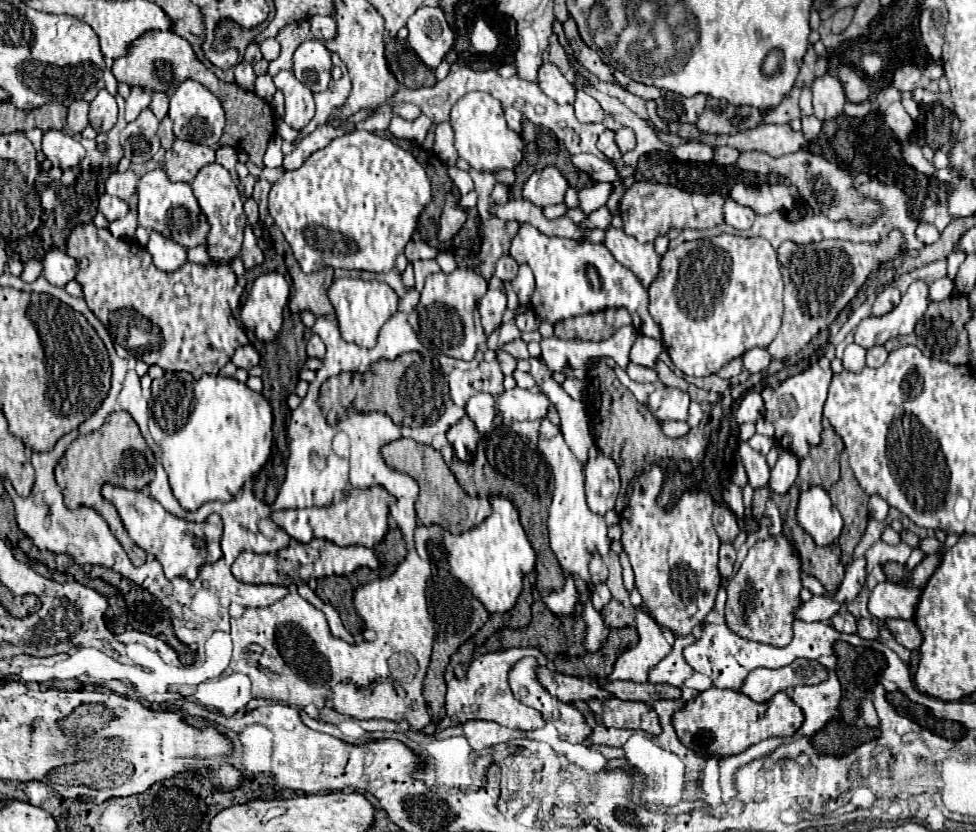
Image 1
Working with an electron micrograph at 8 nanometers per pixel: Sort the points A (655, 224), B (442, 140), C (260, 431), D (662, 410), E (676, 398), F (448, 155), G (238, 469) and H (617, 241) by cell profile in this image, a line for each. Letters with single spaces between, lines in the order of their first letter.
A
B F
C G
D E
H

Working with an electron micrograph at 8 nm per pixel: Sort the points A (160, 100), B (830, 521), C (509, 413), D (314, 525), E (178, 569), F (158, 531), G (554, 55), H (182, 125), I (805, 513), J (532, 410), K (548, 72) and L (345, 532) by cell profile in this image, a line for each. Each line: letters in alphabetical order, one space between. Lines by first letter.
A
B I
C J
D L
E F
G
H
K

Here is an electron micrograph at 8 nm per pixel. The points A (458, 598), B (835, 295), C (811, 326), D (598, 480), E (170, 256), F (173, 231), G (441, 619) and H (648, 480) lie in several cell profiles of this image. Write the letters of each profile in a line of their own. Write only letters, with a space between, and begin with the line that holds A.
A G
B C
D
E
F
H

